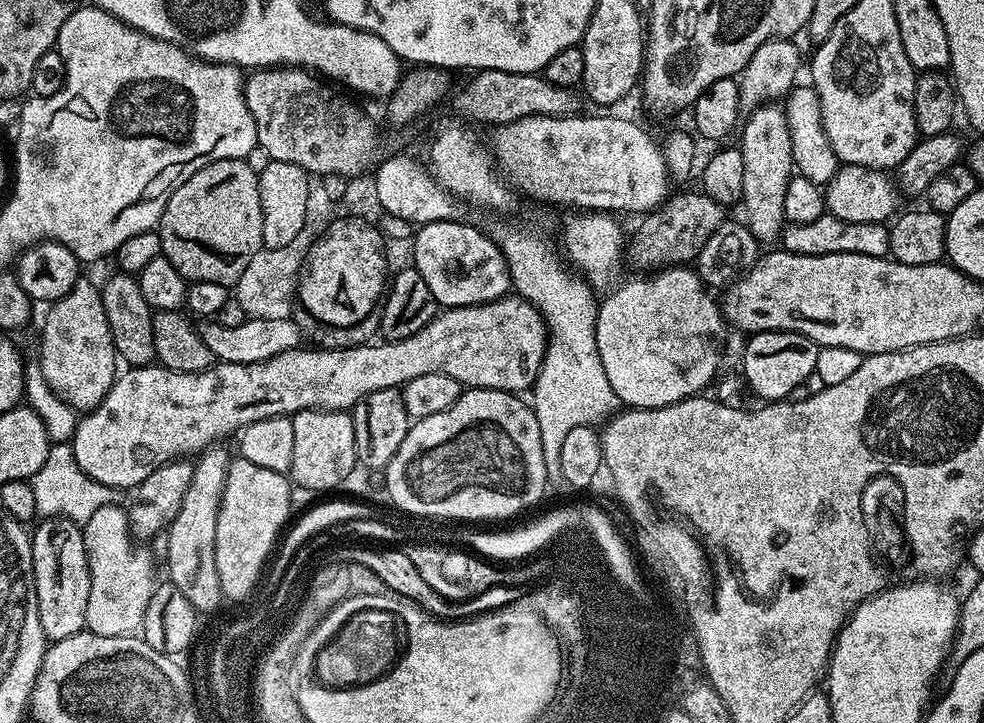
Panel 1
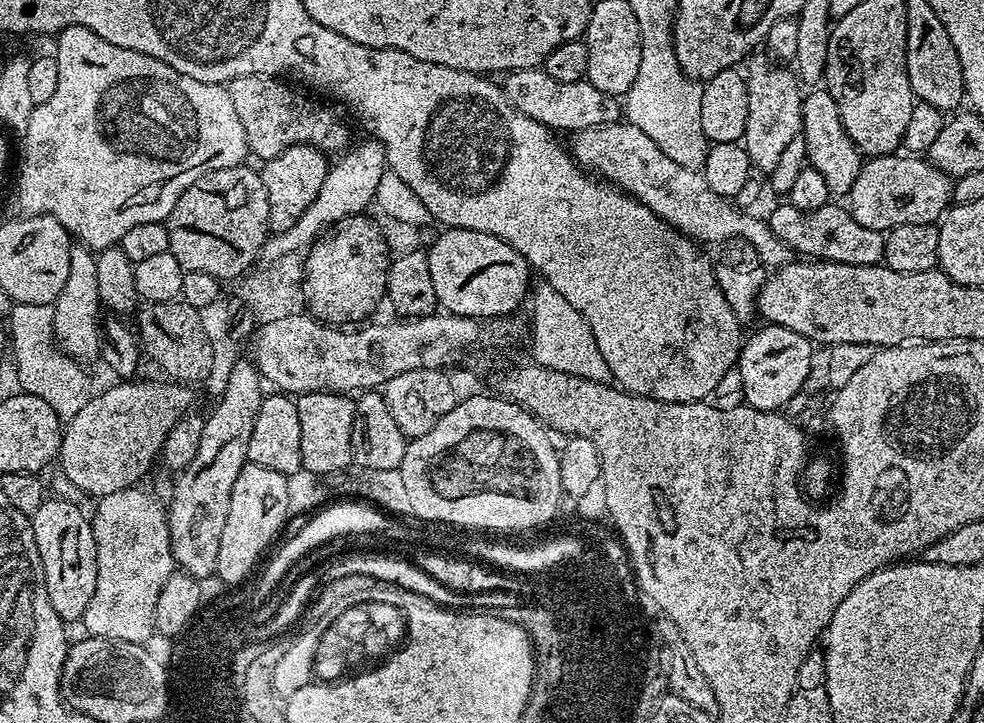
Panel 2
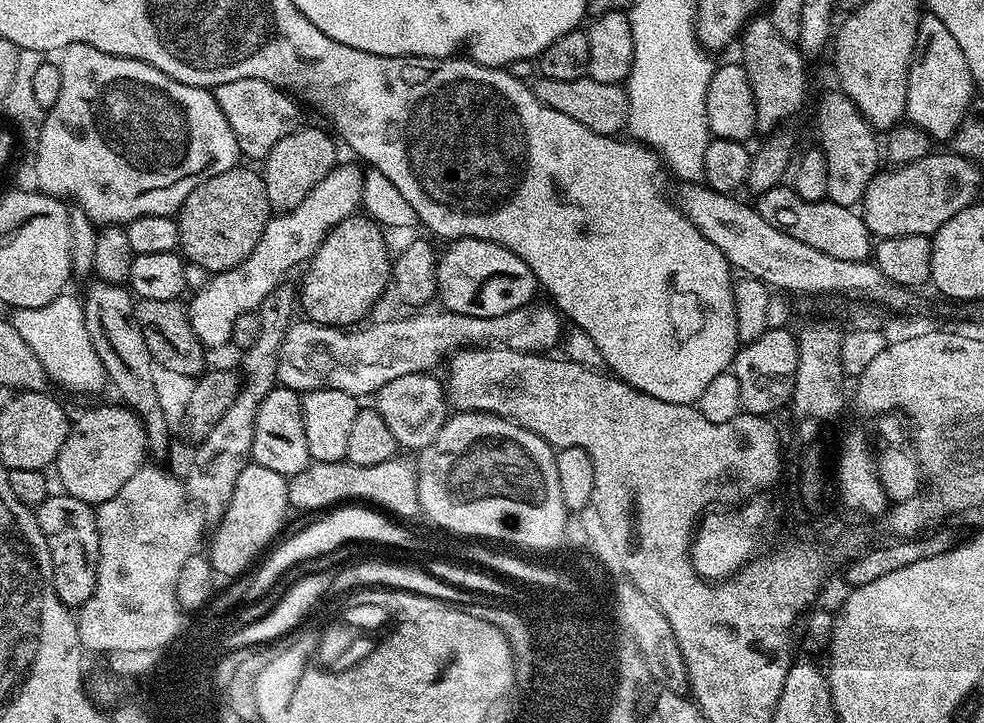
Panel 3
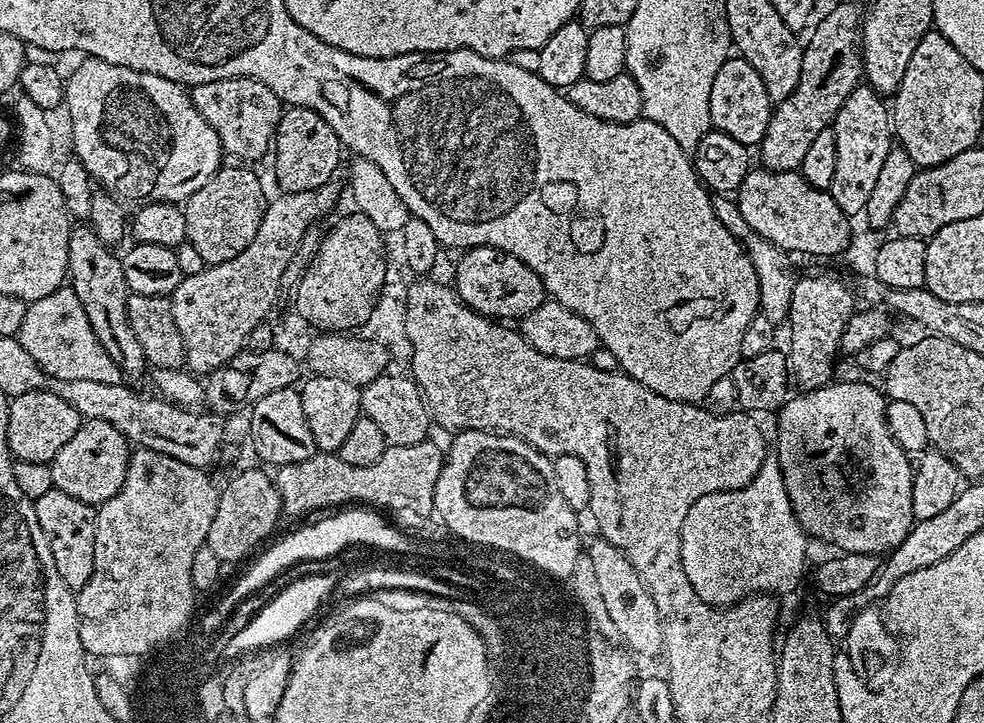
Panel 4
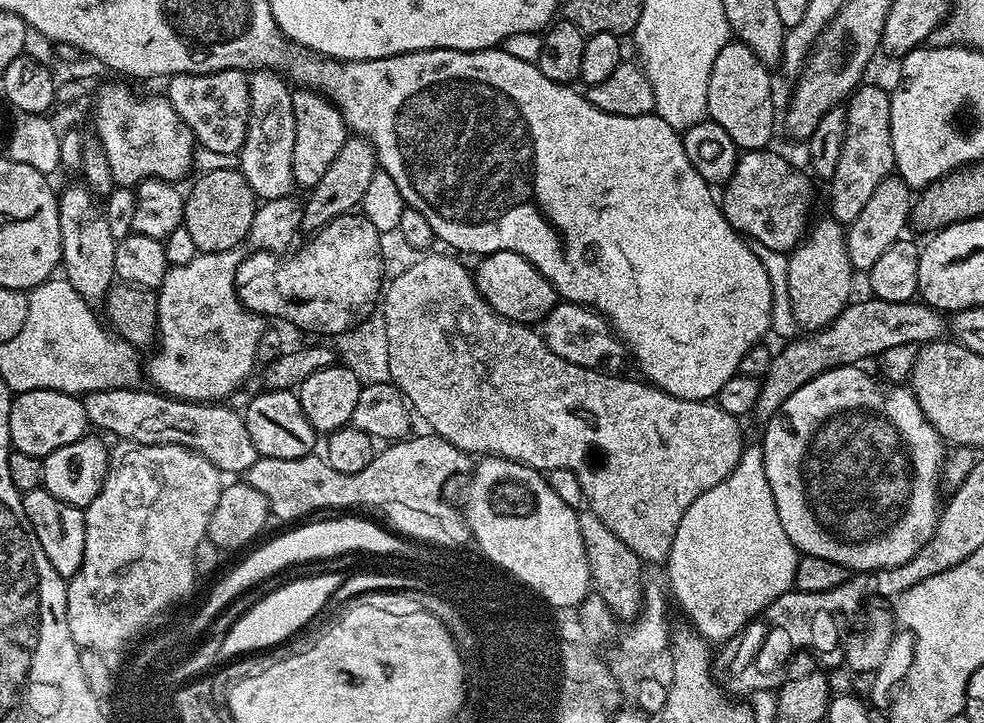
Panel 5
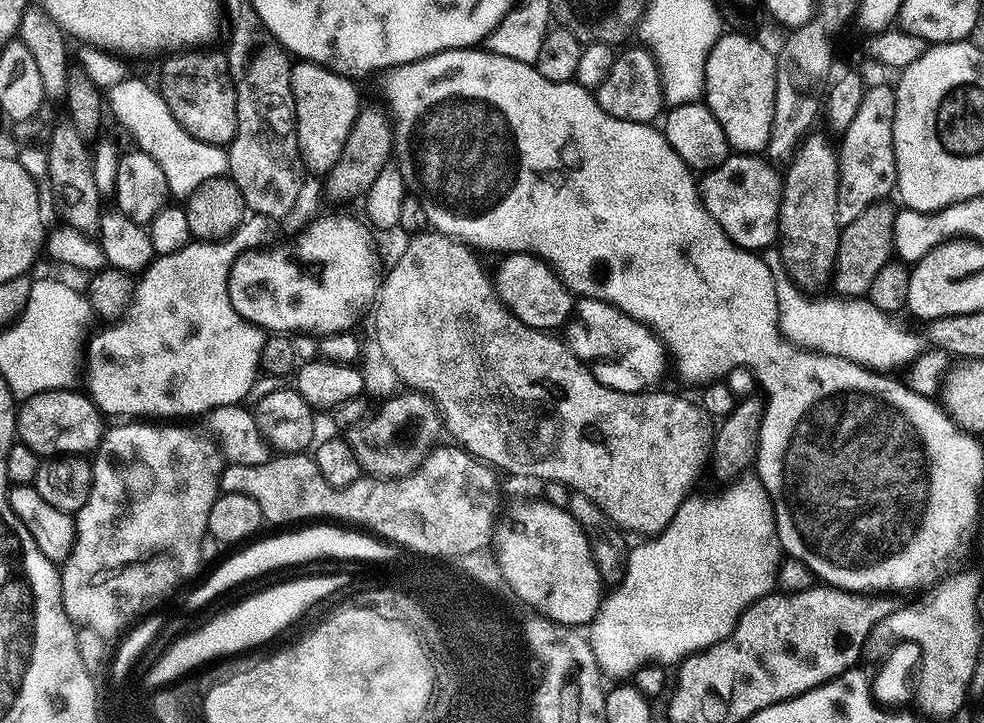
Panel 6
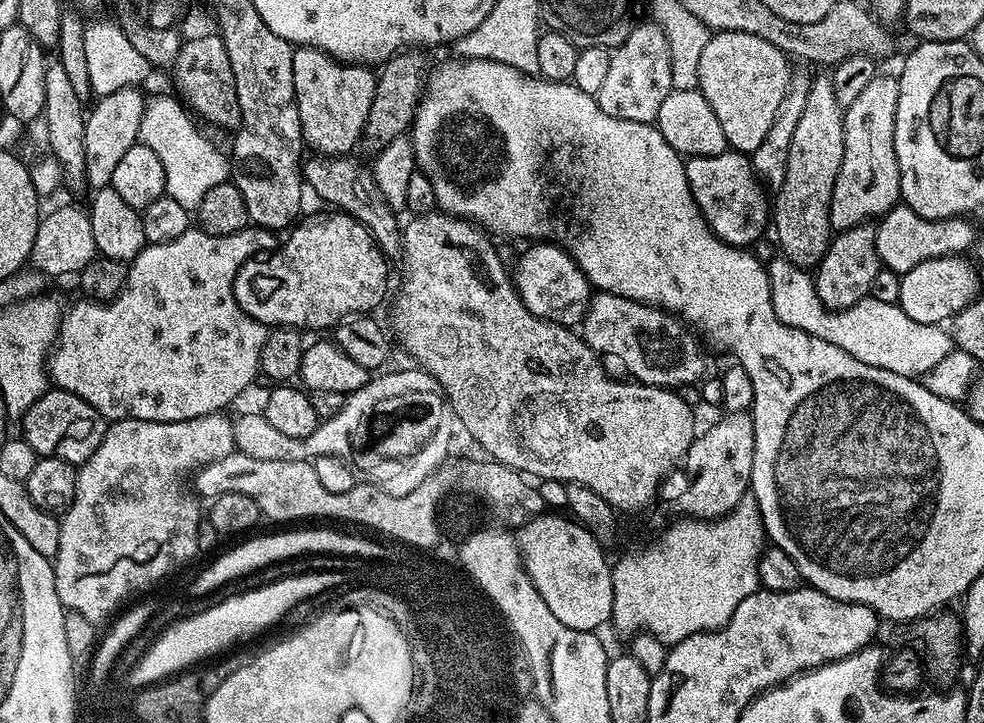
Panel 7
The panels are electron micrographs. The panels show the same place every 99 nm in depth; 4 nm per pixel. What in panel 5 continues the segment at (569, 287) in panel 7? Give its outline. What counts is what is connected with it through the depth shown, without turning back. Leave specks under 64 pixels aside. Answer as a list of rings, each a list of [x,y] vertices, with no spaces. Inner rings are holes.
[[[490,252],[474,268],[474,279],[482,298],[498,314],[519,324],[539,325],[558,302],[554,286],[522,254]]]

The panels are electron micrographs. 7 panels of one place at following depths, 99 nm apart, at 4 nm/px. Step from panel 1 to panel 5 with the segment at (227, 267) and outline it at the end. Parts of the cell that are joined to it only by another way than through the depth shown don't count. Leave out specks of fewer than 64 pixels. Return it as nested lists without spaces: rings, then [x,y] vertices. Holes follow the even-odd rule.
[[[239,168],[205,171],[198,176],[200,177],[193,182],[192,189],[187,189],[184,198],[182,225],[186,230],[190,230],[197,253],[241,247],[248,239],[258,207],[254,190],[250,190],[250,182],[246,182]]]

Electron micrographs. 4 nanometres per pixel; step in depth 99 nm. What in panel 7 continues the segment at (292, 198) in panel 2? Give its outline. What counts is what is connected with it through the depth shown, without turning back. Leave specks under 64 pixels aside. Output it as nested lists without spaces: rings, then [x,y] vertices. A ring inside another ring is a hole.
[[[297,47],[292,53],[294,66],[294,94],[298,106],[298,118],[302,126],[305,145],[313,153],[329,158],[344,158],[355,144],[359,145],[364,133],[366,114],[370,112],[370,102],[374,102],[377,73],[371,67],[359,64],[342,64],[332,56],[317,48]]]

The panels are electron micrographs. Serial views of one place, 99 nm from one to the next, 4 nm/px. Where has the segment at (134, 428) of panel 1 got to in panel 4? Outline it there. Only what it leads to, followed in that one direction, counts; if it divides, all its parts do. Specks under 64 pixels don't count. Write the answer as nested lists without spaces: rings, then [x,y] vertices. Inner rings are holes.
[[[84,420],[78,434],[58,450],[52,459],[52,487],[70,494],[70,498],[78,498],[78,502],[86,502],[93,506],[104,504],[118,490],[122,490],[122,482],[126,478],[130,445],[128,439],[110,422],[101,420]]]

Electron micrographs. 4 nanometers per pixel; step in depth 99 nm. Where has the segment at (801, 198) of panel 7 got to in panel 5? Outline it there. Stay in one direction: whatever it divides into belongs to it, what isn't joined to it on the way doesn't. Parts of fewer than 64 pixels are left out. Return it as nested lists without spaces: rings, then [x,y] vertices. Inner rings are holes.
[[[825,218],[809,227],[805,237],[788,256],[790,304],[797,327],[803,331],[819,331],[838,318],[852,296],[854,269],[848,253],[845,225]]]

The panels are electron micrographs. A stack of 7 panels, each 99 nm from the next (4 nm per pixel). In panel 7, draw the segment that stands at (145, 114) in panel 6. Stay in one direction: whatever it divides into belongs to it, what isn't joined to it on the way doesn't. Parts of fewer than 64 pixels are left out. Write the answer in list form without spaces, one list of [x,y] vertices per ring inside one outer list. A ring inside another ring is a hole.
[[[156,96],[145,101],[139,141],[149,146],[162,162],[166,175],[165,195],[194,212],[199,209],[206,193],[214,186],[227,183],[231,177],[231,161],[192,126],[185,105],[174,98]]]

